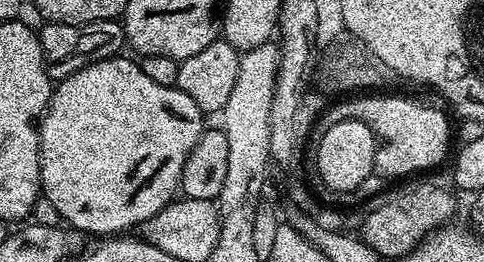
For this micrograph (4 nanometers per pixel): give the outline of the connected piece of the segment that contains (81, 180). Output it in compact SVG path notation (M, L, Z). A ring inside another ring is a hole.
M115 57L113 59L102 59L99 63L89 63L86 67L81 67L79 71L72 72L65 76L62 83L53 88L50 96L50 103L46 107L45 113L38 123L38 148L40 149L40 173L42 174L42 195L52 205L56 205L56 213L73 230L90 235L102 235L98 237L114 237L119 233L126 233L129 227L137 228L139 225L148 222L160 209L164 209L168 204L173 203L176 192L179 190L182 176L187 170L190 162L190 154L194 151L195 145L200 141L204 130L204 113L188 93L184 93L178 86L156 85L144 73L144 69L137 62L130 59Z

